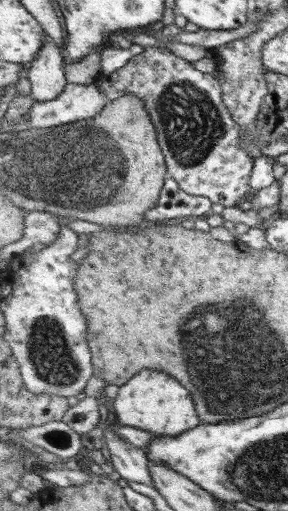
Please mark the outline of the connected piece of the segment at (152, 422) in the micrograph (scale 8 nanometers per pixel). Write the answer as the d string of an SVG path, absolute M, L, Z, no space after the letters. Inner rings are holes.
M144 370L119 387L118 395L107 404L107 409L119 426L136 427L157 436L175 437L202 423L190 390L176 378L156 370Z

